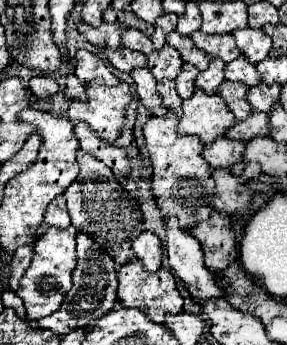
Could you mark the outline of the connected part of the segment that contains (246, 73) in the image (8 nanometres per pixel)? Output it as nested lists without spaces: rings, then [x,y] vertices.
[[[238,56],[236,60],[228,62],[226,64],[226,80],[232,80],[232,82],[244,82],[248,84],[250,88],[252,86],[258,86],[262,80],[260,80],[260,74],[256,72],[256,66],[250,64],[246,60],[246,56]]]

